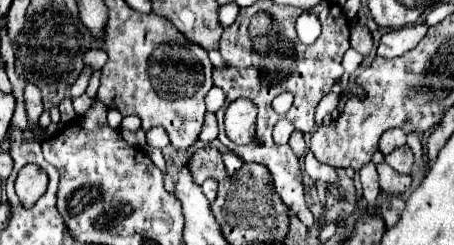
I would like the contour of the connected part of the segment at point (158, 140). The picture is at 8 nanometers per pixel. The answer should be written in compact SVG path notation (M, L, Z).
M156 126L156 128L152 128L150 132L146 132L146 138L148 138L148 144L152 146L152 148L164 148L164 146L168 146L168 134L166 134L166 130L162 128L162 126Z

